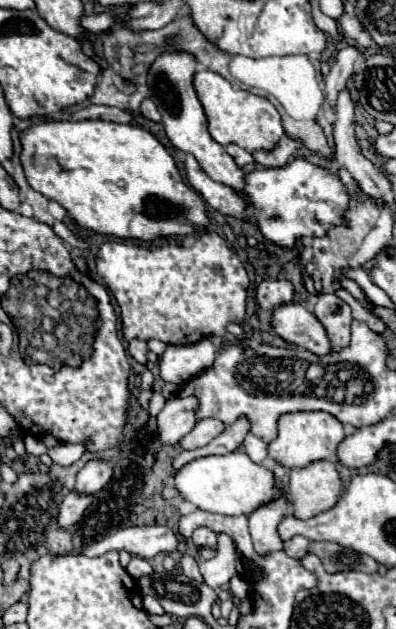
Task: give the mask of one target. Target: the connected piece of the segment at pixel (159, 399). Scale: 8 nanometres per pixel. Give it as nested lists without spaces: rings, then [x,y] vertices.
[[[155,389],[153,391],[153,395],[151,395],[151,401],[149,401],[149,407],[147,407],[147,413],[151,415],[151,417],[155,417],[161,409],[163,409],[163,405],[165,405],[165,397],[163,397],[163,393],[159,391],[159,389]]]

